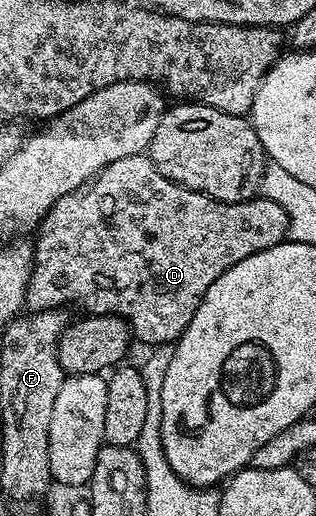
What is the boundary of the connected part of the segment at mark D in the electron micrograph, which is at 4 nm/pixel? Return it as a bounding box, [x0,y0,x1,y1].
[25,153,290,347]

